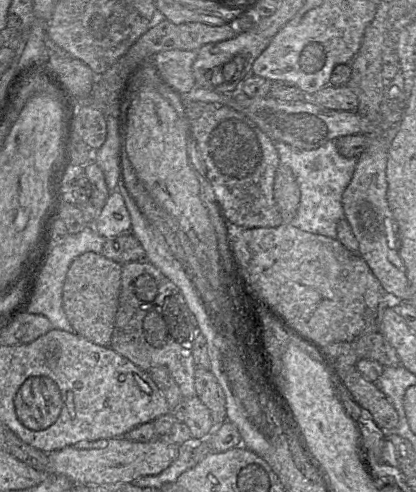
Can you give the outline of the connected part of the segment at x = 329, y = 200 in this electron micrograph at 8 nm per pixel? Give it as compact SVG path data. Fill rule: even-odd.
M335 140L312 150L298 149L281 141L274 141L274 146L280 163L292 170L300 190L299 207L289 224L306 232L337 239L337 224L344 218L342 195L354 174L358 157L341 155Z

